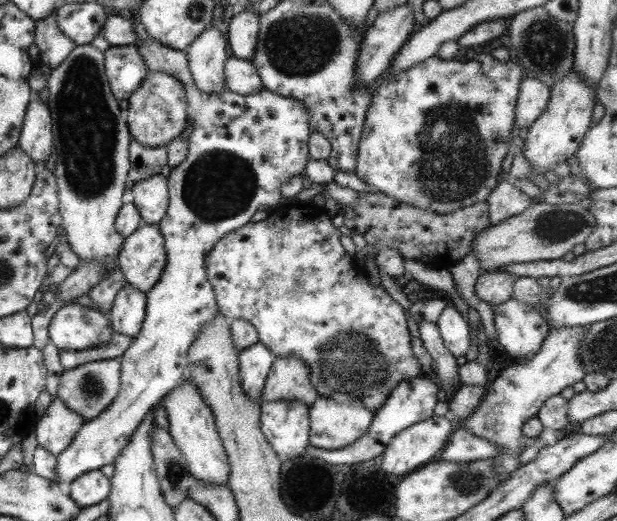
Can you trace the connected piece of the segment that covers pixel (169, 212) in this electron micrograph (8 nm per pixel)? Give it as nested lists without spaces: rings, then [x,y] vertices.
[[[153,39],[139,45],[137,40],[136,47],[149,72],[164,71],[181,83],[187,106],[194,111],[194,116],[189,119],[192,133],[186,139],[188,144],[186,159],[170,169],[166,178],[168,206],[164,216],[157,223],[164,238],[164,270],[158,283],[145,293],[145,316],[142,327],[118,361],[120,364],[118,395],[102,414],[94,417],[94,420],[84,422],[72,443],[55,456],[54,473],[57,484],[69,485],[84,472],[112,464],[117,453],[126,445],[128,438],[149,413],[153,404],[157,403],[156,401],[160,402],[169,391],[182,383],[183,379],[187,379],[188,348],[201,325],[218,312],[214,290],[208,283],[204,270],[205,255],[217,239],[248,223],[256,211],[270,212],[277,208],[281,197],[280,184],[290,177],[303,177],[304,165],[309,160],[307,154],[308,137],[311,135],[309,119],[307,109],[300,102],[276,95],[266,88],[250,95],[238,95],[226,89],[219,94],[207,94],[195,86],[184,51],[164,47]]]

